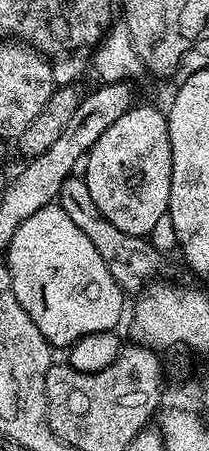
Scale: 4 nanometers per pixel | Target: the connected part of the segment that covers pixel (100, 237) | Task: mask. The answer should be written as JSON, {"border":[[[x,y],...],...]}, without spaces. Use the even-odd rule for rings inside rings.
{"border":[[[70,177],[63,181],[61,191],[57,194],[56,202],[83,229],[83,233],[95,245],[95,250],[99,252],[99,257],[103,257],[103,265],[111,269],[111,277],[120,285],[121,290],[126,293],[140,293],[158,278],[157,270],[161,267],[163,255],[154,249],[148,238],[131,233],[123,233],[99,213],[95,201],[91,201],[91,193],[87,189],[84,178]]]}

